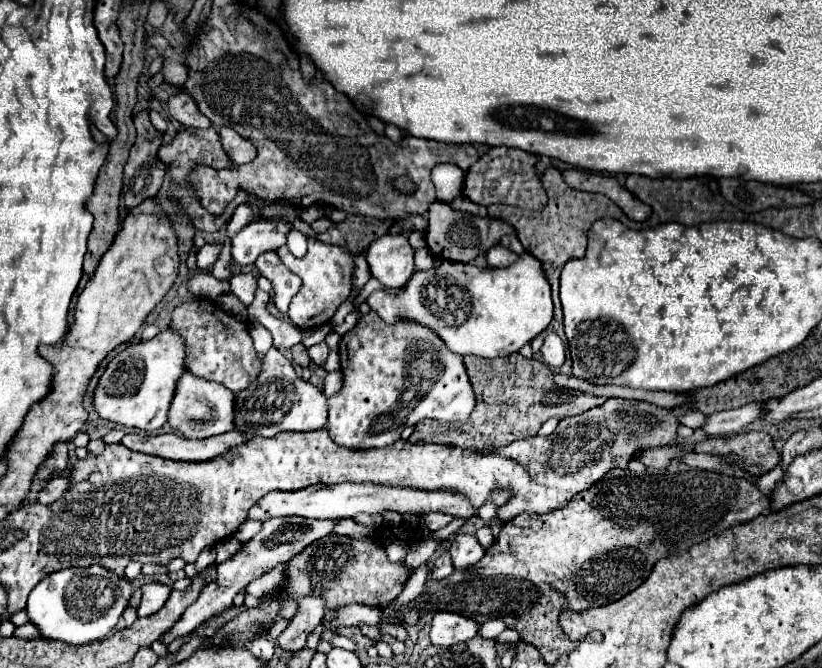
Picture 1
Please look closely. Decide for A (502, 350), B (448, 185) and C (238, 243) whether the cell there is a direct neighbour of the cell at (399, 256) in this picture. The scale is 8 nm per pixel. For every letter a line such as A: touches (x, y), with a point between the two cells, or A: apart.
A: touches (410, 278)
B: apart
C: apart

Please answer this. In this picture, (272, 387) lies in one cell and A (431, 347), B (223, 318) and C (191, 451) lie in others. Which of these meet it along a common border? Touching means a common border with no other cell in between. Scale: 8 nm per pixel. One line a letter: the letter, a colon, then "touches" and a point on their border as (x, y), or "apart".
A: touches (327, 412)
B: touches (254, 379)
C: touches (241, 434)

